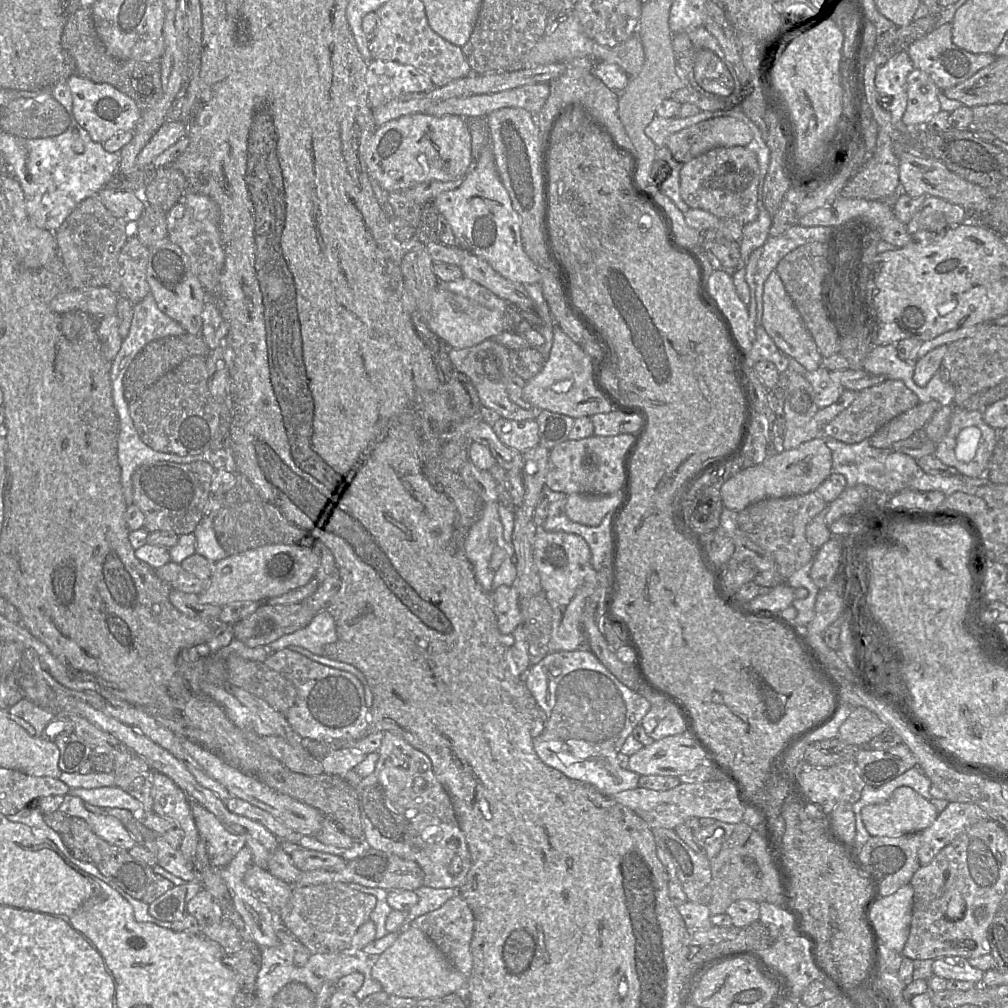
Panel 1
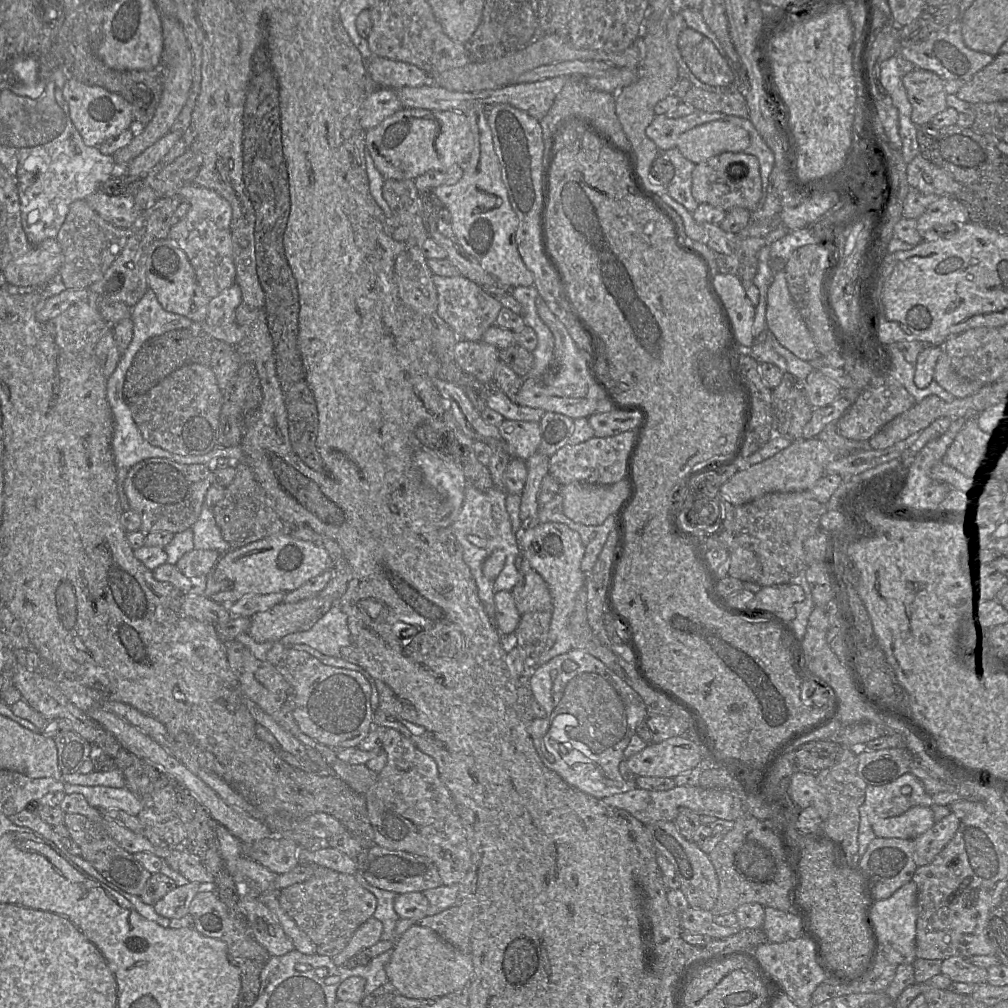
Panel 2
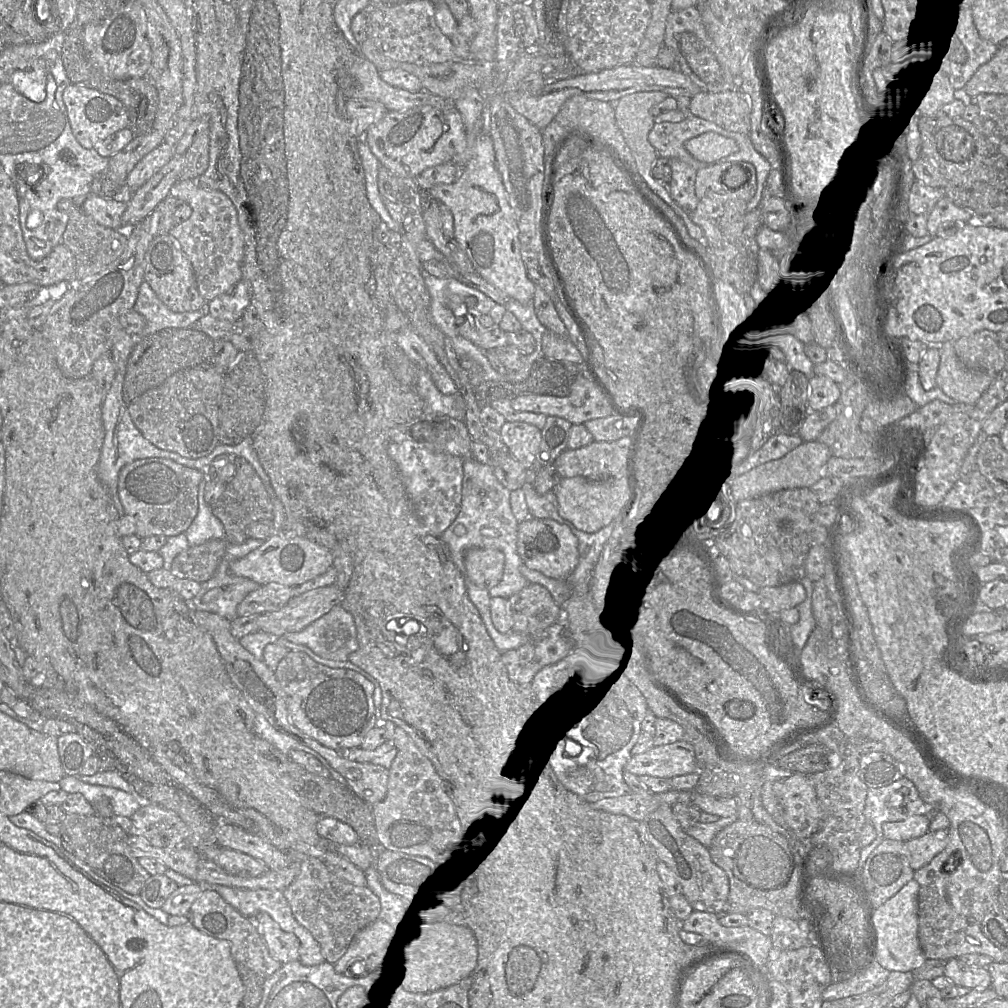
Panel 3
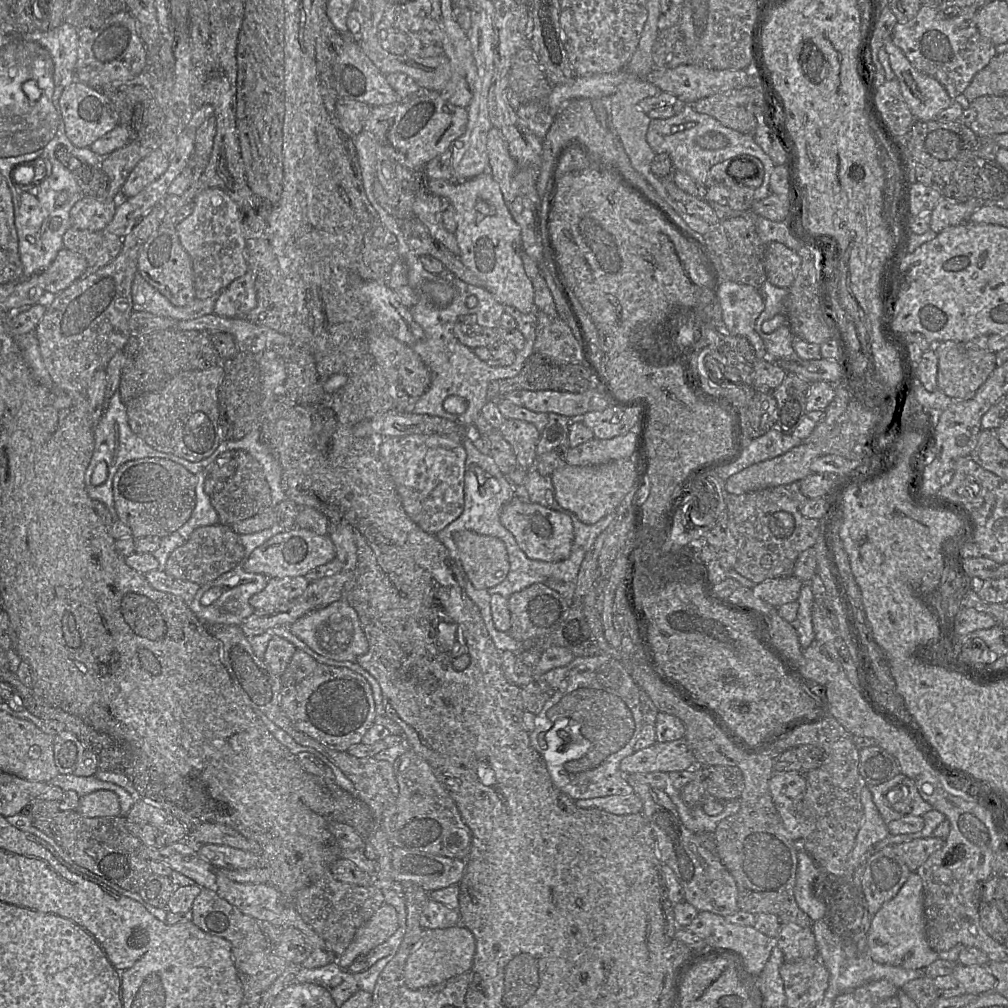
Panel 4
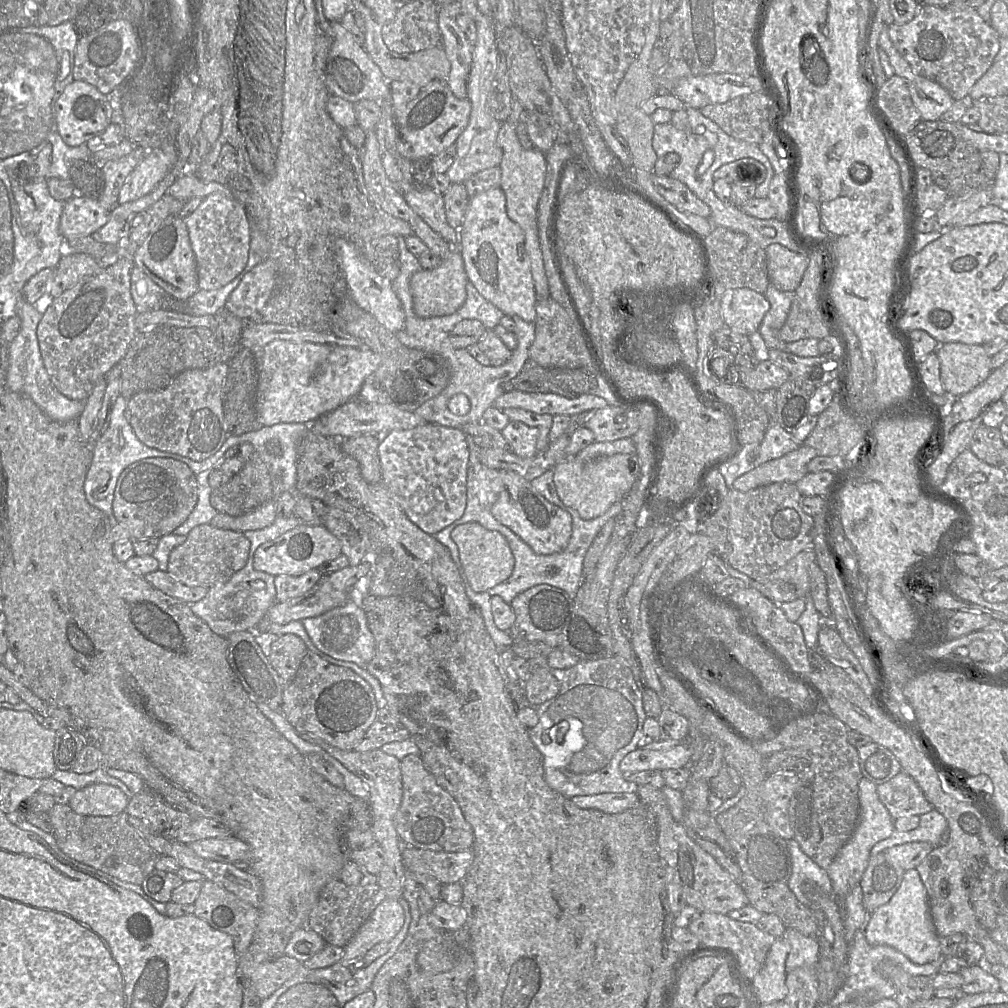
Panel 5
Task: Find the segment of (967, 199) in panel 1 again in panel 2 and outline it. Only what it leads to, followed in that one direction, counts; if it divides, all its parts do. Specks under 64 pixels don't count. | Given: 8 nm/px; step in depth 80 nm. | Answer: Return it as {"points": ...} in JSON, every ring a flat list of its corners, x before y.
{"points":[[921,154,907,164,907,181,911,188,938,197,955,196,963,188,950,174]]}

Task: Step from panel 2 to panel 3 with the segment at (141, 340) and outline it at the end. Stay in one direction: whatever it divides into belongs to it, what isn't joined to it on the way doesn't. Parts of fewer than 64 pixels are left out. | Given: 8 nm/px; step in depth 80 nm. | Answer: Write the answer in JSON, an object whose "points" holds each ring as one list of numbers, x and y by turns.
{"points":[[144,280,139,287,134,311,146,321,145,327,136,336,136,342,166,328,187,328,209,312,206,302,199,310,192,312,174,312,170,310]]}

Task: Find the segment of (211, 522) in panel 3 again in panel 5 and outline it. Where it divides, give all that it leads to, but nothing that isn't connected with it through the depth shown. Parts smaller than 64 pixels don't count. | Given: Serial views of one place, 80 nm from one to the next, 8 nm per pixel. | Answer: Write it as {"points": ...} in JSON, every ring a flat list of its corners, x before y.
{"points":[[208,469,196,475,198,483,197,504,185,522,177,527,172,534,187,536,194,527,209,524,217,515,217,510,210,504,212,488,209,486,208,477,211,470,212,469]]}

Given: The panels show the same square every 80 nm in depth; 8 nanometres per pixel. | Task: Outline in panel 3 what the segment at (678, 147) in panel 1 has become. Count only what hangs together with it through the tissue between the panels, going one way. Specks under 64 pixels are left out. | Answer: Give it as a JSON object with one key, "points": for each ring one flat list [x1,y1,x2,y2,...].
{"points":[[711,131,687,140,684,146,695,159,707,164,716,163,738,151,734,139]]}

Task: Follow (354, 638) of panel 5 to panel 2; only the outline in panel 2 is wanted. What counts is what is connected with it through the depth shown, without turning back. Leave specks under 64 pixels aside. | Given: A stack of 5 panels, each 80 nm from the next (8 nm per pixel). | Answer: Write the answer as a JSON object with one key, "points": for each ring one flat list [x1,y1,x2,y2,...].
{"points":[[338,605,332,606,309,630,284,636,280,642,285,645,307,645,326,656,339,657,340,649,349,644,350,631,347,616]]}

